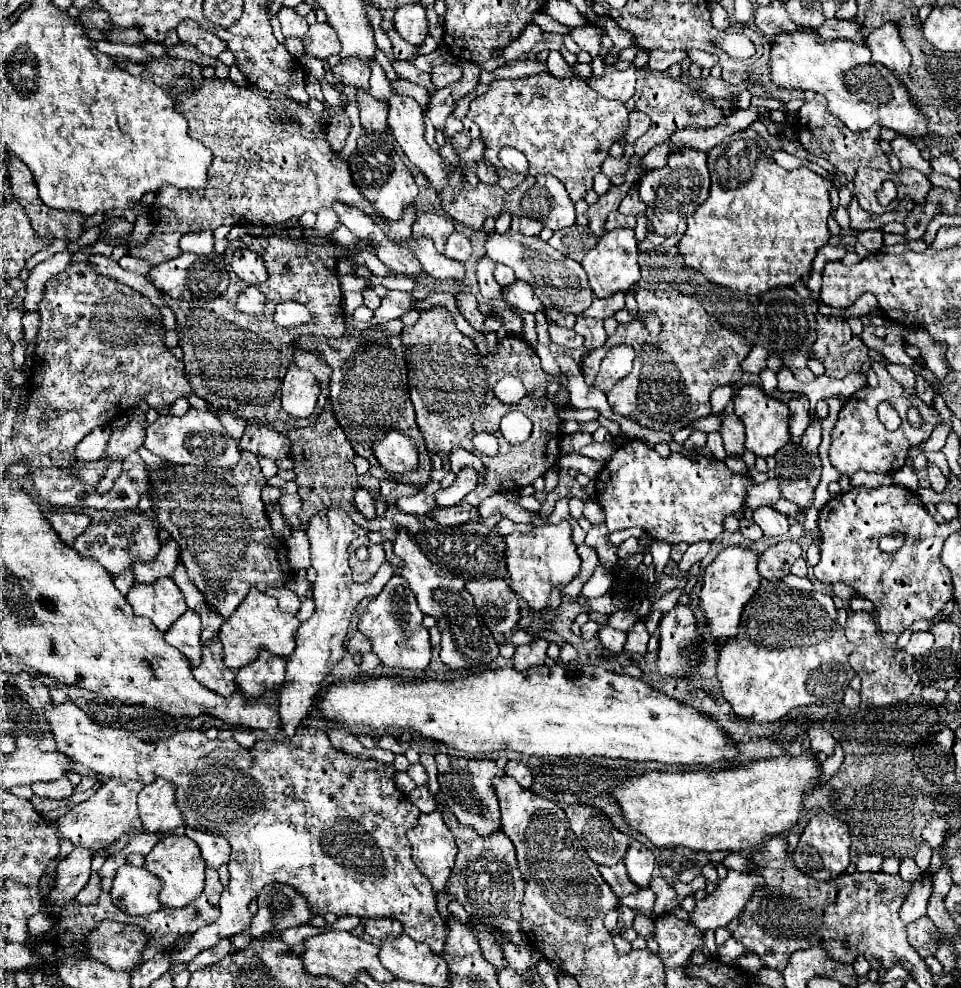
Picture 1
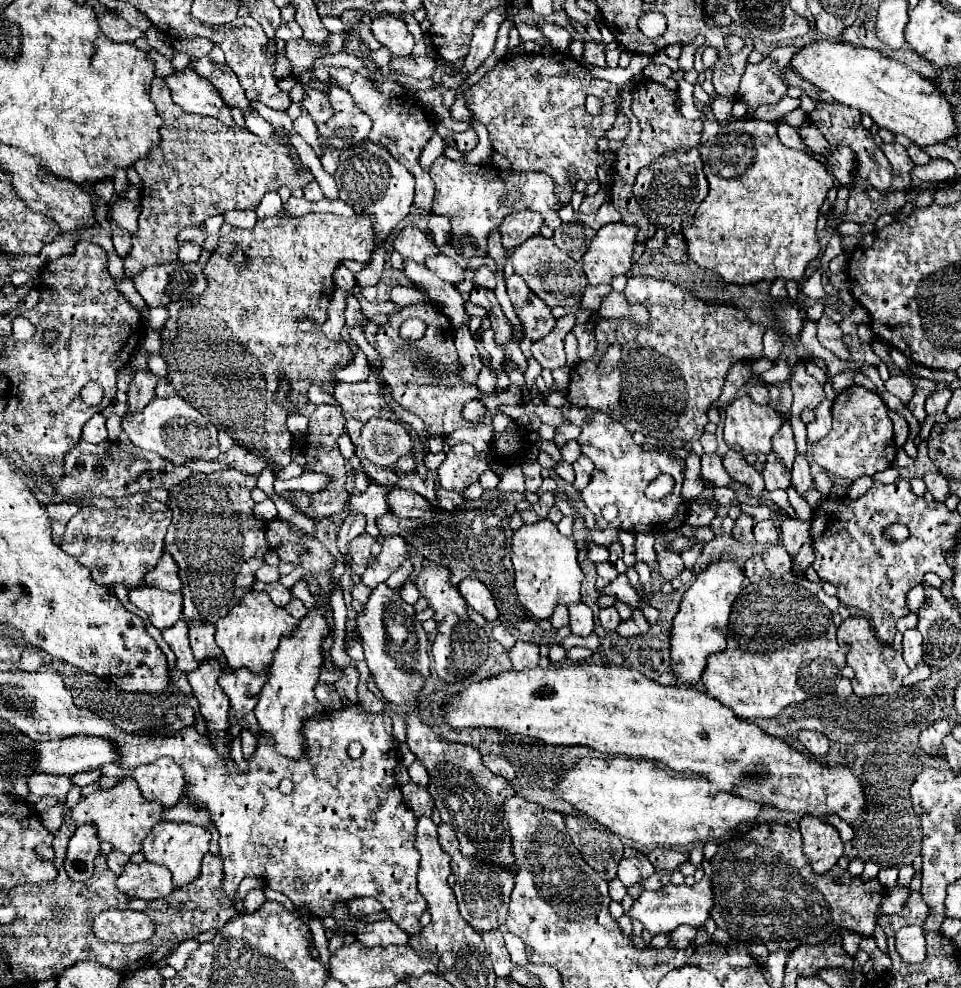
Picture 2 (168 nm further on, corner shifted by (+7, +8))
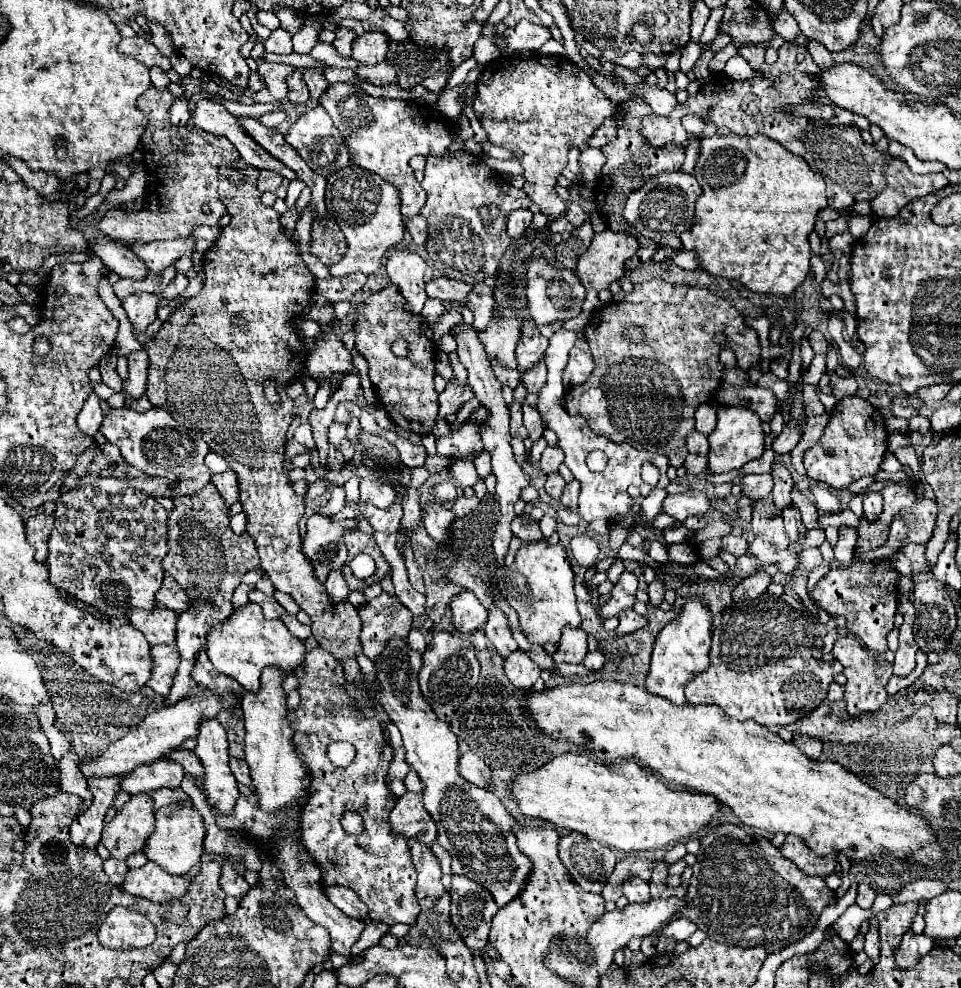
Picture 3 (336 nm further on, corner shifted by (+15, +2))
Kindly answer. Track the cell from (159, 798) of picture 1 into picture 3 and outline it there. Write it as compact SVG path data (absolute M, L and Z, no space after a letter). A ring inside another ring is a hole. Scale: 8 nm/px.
M163 757L163 759L153 761L149 765L141 765L133 773L125 775L121 781L121 789L127 791L129 795L151 793L151 791L163 789L163 787L175 789L181 785L183 775L185 773L179 763Z

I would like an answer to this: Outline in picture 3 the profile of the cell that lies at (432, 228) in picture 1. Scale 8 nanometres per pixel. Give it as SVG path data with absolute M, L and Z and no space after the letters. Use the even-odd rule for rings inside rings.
M393 249L385 263L387 275L393 285L399 287L401 295L407 301L407 309L411 313L421 313L423 303L427 301L425 284L432 279L432 269L425 259L407 249Z

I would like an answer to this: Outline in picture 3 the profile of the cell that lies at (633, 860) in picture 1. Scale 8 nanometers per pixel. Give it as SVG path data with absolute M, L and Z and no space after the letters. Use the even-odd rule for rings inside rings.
M633 877L629 881L623 883L623 895L631 901L631 903L643 903L643 901L649 901L651 895L649 895L649 883L639 879L639 877Z

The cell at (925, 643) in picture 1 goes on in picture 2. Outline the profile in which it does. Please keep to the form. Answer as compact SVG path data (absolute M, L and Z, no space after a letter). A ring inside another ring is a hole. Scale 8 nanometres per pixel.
M909 629L903 633L903 659L913 669L923 655L923 639L917 629Z

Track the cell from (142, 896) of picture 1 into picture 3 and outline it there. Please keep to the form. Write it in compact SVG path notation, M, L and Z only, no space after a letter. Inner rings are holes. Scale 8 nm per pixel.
M151 861L139 869L129 869L121 885L125 893L149 899L153 903L163 903L175 897L183 897L187 887L189 881L185 877L169 875L167 871L163 871L159 865Z

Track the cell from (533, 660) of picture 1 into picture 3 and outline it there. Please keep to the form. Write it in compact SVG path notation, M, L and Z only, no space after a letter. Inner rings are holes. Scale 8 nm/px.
M517 649L505 659L505 673L513 687L517 689L531 689L531 685L539 679L539 665L533 663L525 651Z

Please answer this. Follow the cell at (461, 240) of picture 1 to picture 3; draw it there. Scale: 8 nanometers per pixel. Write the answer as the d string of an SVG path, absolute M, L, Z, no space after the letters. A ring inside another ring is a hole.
M417 215L417 217L409 219L409 221L405 221L405 225L407 225L407 229L409 229L409 233L411 233L413 241L415 241L419 247L423 247L423 245L425 245L425 241L429 239L429 231L427 231L425 217Z

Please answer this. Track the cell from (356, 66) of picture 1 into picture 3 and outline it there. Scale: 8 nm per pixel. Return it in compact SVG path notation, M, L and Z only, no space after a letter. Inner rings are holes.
M333 83L321 95L319 105L331 115L335 127L345 135L345 143L349 147L351 161L367 171L381 175L385 181L397 185L401 189L401 213L403 219L419 215L421 207L427 201L423 187L417 183L409 159L413 155L443 155L451 145L451 129L447 121L439 115L425 115L417 103L403 99L387 99L387 97L373 97L361 91L357 85L351 83Z

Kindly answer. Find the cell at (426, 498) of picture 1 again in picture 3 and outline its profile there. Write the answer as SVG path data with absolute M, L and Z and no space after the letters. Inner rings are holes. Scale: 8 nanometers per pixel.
M461 495L461 497L457 497L457 499L451 503L451 511L453 511L457 517L463 517L463 515L471 513L471 511L477 507L477 503L479 503L477 497L465 497L465 495Z

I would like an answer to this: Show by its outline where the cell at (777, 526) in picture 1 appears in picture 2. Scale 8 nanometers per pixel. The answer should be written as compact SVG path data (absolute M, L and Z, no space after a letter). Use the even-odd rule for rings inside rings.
M775 519L759 521L759 523L755 523L753 533L755 533L755 539L757 539L759 545L771 545L771 543L775 543L775 541L779 539L777 521L775 521Z

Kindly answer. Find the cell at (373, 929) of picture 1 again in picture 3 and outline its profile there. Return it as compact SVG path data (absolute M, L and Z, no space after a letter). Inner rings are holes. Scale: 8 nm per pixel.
M335 885L335 887L327 889L327 897L335 907L339 907L349 917L355 917L355 919L367 919L369 917L367 905L363 901L359 901L357 893L353 893L351 889Z

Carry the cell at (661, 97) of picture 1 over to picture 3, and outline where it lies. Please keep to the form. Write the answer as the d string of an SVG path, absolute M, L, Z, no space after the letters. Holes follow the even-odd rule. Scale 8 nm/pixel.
M635 95L615 107L615 121L617 121L617 137L603 147L603 153L607 157L601 179L603 179L603 191L597 195L597 205L607 221L607 227L611 231L629 231L631 225L623 219L623 205L631 191L637 191L645 181L649 181L653 175L661 171L677 171L683 165L685 149L681 145L665 145L665 147L653 147L645 137L641 137L641 121L651 113L649 103Z

